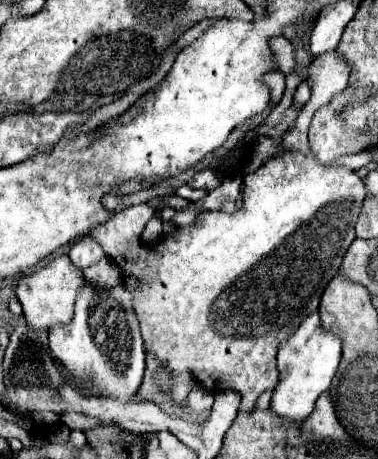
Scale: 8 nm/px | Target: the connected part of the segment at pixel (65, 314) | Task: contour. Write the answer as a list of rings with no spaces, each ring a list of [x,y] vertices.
[[[58,256],[38,272],[30,272],[24,274],[24,278],[18,278],[16,298],[22,304],[28,326],[34,330],[48,330],[54,324],[68,324],[74,314],[74,298],[82,282],[80,278],[82,272],[70,262],[68,256]]]

